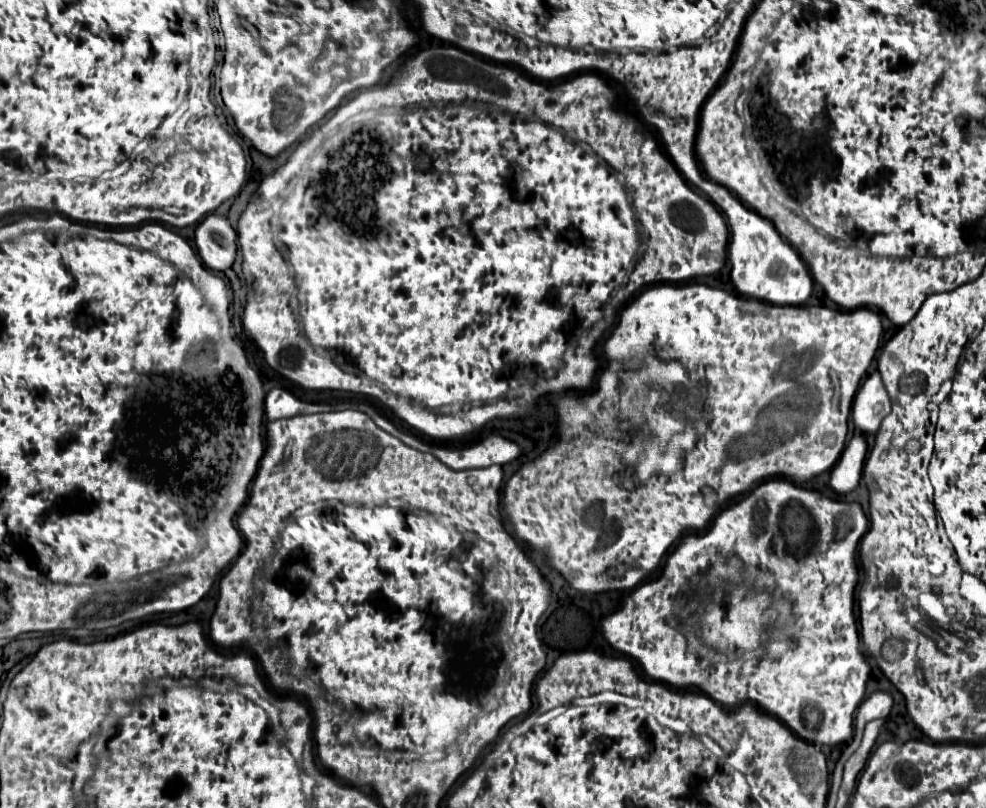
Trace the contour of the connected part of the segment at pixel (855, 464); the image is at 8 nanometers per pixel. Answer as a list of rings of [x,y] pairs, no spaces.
[[[855,435],[845,447],[839,463],[831,471],[831,487],[837,495],[847,495],[859,485],[865,455],[867,455],[867,441],[865,437]]]

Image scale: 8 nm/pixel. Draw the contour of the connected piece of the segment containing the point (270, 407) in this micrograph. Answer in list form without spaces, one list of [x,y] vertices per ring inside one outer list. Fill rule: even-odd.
[[[271,389],[265,397],[265,415],[269,421],[275,419],[287,419],[295,415],[309,415],[313,411],[313,403],[307,403],[299,397],[295,397],[287,389]]]

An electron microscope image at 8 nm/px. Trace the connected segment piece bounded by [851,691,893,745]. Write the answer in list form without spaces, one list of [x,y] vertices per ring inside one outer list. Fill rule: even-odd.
[[[877,691],[877,693],[869,695],[867,701],[863,701],[859,705],[859,709],[857,709],[857,717],[855,717],[855,727],[857,729],[855,729],[855,737],[853,737],[851,745],[859,743],[857,739],[861,739],[861,733],[863,733],[863,729],[865,729],[865,725],[869,721],[885,719],[889,715],[889,711],[891,711],[891,705],[893,705],[893,699],[885,691]]]

